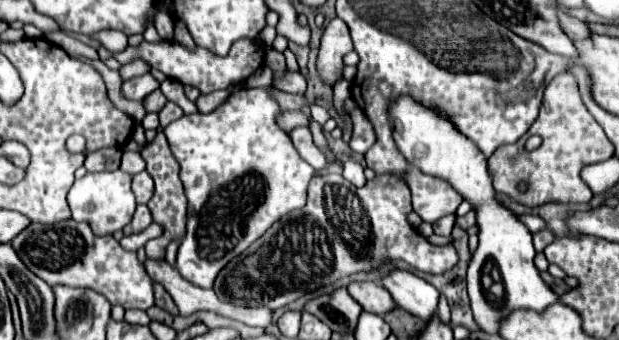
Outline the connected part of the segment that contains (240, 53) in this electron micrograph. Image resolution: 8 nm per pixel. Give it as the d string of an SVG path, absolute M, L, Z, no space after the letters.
M240 38L240 40L236 40L226 56L218 56L218 54L214 54L214 52L202 48L202 46L196 46L194 50L190 50L190 48L182 46L176 40L160 40L160 42L146 42L144 40L138 46L128 46L122 52L110 52L104 46L100 46L98 48L98 56L100 58L116 58L120 64L128 64L132 60L142 60L150 68L162 70L172 80L196 86L202 94L210 94L214 90L226 90L232 84L244 82L258 68L262 68L262 64L264 64L264 50L252 38Z

